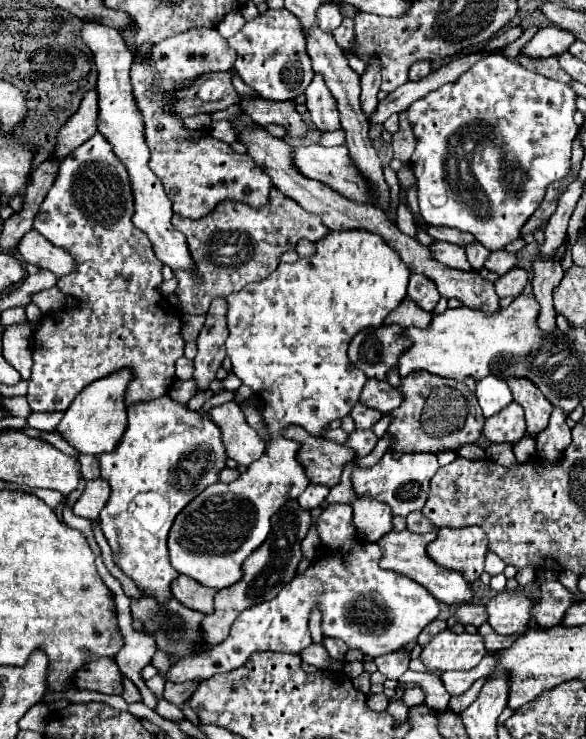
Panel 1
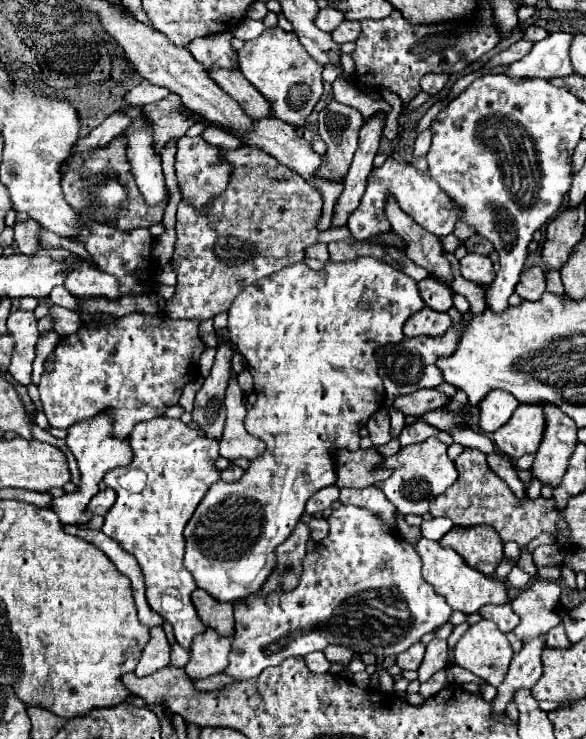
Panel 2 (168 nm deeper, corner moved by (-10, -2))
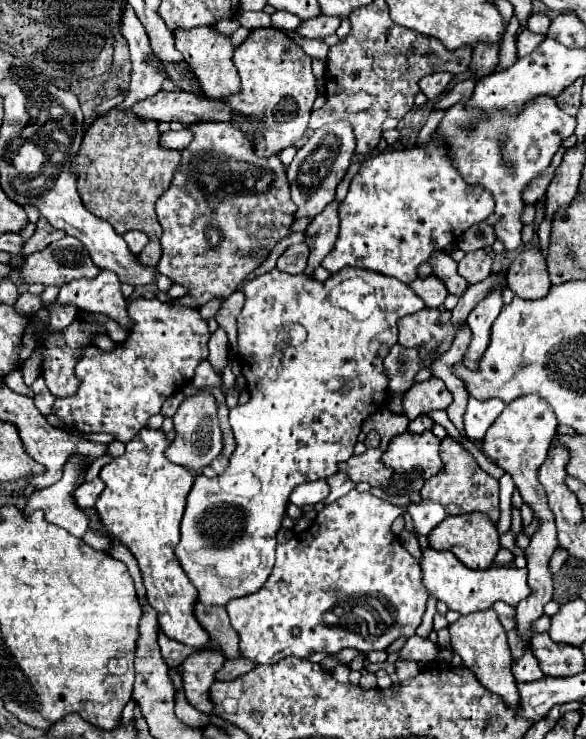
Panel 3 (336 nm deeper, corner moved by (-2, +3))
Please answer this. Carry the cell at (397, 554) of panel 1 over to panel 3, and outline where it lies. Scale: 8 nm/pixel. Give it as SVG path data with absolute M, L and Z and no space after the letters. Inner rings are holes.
M434 548L422 550L420 566L422 566L422 584L426 586L428 594L432 594L436 600L444 602L450 610L456 610L460 614L488 610L496 600L516 606L520 600L524 600L530 594L530 588L526 584L526 576L528 576L526 568L520 570L510 566L490 566L486 570L472 570L464 566L452 552L434 550Z

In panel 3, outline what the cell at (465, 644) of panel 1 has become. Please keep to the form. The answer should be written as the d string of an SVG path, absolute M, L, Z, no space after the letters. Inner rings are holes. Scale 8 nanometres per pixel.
M482 610L472 612L466 616L460 616L454 624L450 624L450 638L452 638L452 650L462 658L462 662L476 674L480 684L488 688L490 692L502 696L508 708L518 710L520 708L520 692L516 688L516 680L510 672L512 666L512 654L506 642L506 632L502 624L498 622L498 616L494 610Z

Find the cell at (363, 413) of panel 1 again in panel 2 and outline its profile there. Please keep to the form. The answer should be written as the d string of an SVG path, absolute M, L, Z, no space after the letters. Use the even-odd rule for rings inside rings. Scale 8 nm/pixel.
M382 407L378 409L370 421L368 421L368 431L370 431L370 439L374 443L374 447L380 447L384 443L388 443L392 437L390 437L390 417L388 417L388 411Z

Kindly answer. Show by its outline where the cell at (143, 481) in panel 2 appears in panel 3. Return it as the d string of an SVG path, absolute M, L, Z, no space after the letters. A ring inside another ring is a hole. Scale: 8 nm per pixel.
M144 428L136 440L138 442L132 440L126 444L124 456L114 458L100 470L100 480L106 488L94 508L104 530L116 536L134 554L146 586L146 600L158 612L162 632L176 642L204 646L210 636L192 614L198 594L174 556L174 546L180 540L180 520L186 496L198 474L164 456L166 448L172 444L164 430Z

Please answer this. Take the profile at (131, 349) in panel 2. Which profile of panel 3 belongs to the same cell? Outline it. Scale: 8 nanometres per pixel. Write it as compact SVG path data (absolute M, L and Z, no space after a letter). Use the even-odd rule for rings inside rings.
M140 298L128 306L128 318L132 320L132 328L128 330L128 338L122 344L116 344L114 350L104 352L98 346L84 346L78 364L74 366L76 378L80 378L78 390L68 398L56 398L52 406L52 414L62 420L66 426L74 426L80 432L106 432L114 436L114 440L130 442L150 420L150 416L158 414L164 400L172 396L176 390L186 386L194 376L194 368L200 360L208 356L208 324L200 318L198 310L184 306L168 306L160 300Z

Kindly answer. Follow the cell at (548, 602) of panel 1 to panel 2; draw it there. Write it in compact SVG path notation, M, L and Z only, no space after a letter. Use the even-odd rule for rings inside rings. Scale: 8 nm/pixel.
M558 625L554 627L552 631L548 631L548 641L546 641L548 647L554 647L554 649L564 649L564 647L570 647L570 641L566 639L566 633L564 633L564 625Z

